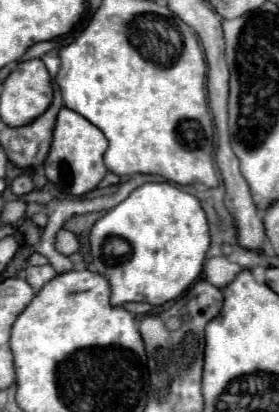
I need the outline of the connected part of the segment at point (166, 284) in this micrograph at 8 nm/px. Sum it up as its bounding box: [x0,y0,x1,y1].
[90,182,210,306]

